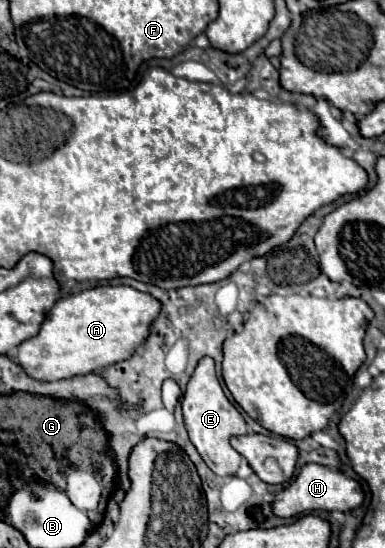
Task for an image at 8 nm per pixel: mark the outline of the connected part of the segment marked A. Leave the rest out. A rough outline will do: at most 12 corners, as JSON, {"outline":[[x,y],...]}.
{"outline":[[131,286],[53,306],[17,362],[45,382],[145,344],[161,306]]}

